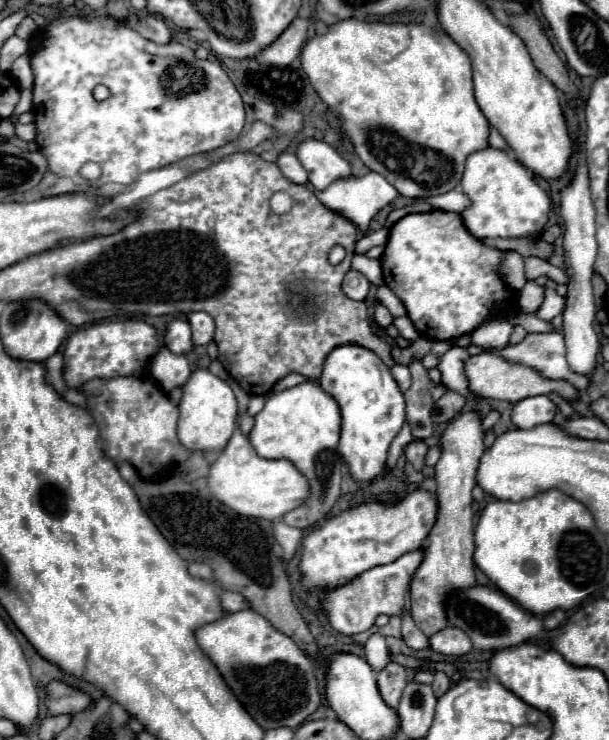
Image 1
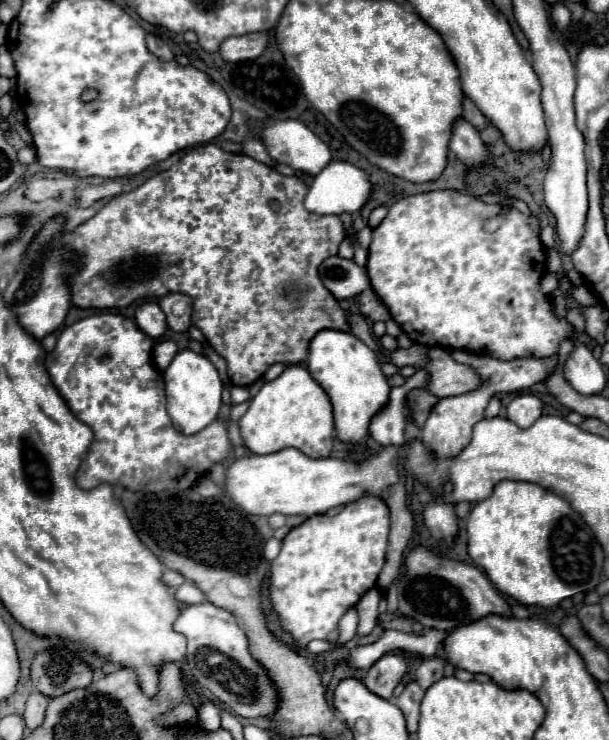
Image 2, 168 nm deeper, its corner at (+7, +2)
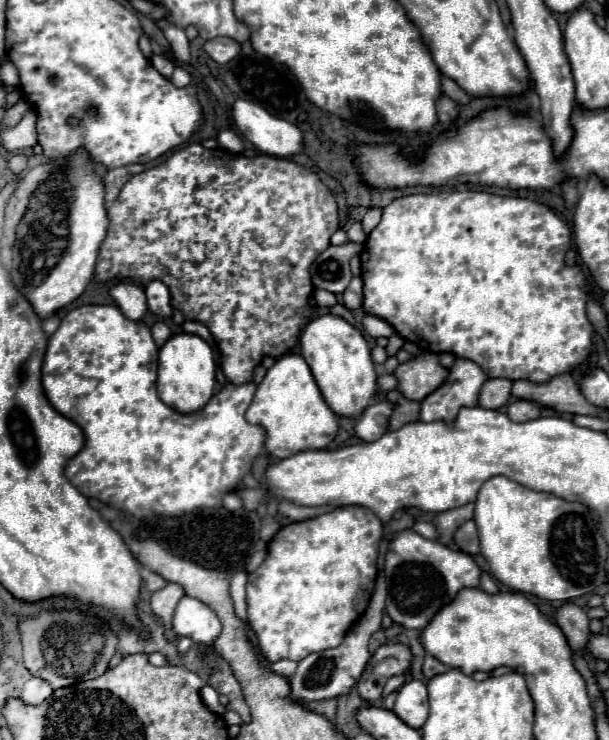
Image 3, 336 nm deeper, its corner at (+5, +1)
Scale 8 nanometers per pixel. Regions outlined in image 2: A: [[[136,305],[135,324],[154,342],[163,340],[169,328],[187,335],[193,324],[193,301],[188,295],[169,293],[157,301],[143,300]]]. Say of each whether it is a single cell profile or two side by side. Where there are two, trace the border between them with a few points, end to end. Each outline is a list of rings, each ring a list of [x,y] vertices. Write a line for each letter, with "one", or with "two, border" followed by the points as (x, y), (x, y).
A: two, border (157, 301), (157, 304), (164, 313), (164, 320), (168, 328)

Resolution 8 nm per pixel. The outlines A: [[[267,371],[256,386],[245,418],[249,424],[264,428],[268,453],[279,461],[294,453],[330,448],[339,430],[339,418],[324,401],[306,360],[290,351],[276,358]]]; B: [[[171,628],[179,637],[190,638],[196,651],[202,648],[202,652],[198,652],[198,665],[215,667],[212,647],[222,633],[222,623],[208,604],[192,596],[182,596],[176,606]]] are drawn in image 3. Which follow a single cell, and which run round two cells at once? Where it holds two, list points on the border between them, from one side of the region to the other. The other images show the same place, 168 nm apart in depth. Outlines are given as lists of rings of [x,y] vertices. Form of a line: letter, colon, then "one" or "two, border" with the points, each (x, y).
A: one
B: one

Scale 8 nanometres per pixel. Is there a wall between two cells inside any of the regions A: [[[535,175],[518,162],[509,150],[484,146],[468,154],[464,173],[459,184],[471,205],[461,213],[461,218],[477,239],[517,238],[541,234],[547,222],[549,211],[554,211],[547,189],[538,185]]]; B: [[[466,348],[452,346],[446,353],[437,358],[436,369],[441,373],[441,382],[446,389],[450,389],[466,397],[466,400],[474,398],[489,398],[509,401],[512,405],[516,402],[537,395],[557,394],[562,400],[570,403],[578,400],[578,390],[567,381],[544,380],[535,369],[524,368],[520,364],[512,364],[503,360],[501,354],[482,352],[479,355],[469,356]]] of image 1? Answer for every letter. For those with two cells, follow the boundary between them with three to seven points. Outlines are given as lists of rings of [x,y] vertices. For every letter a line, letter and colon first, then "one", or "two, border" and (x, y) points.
A: one
B: two, border (469, 356), (463, 362), (463, 374), (466, 377), (467, 389), (475, 397)

